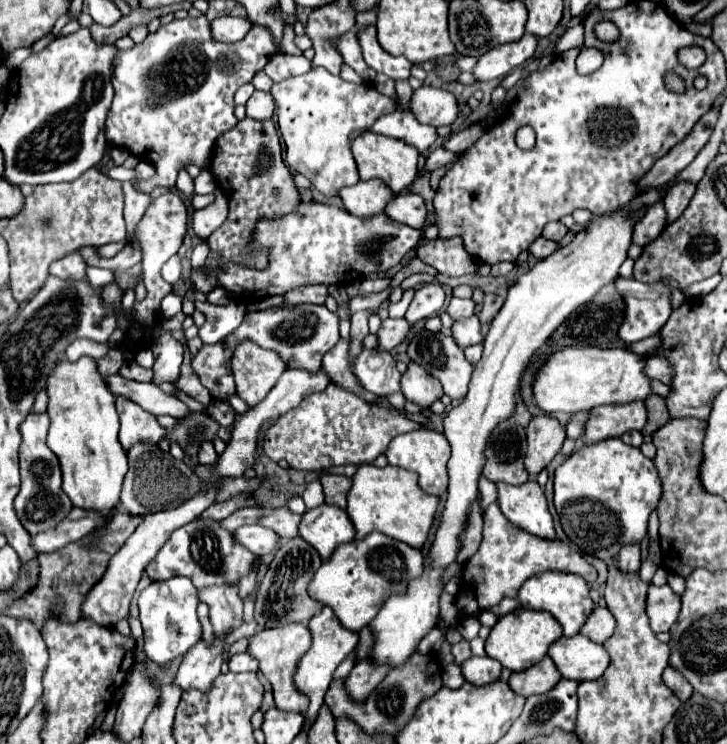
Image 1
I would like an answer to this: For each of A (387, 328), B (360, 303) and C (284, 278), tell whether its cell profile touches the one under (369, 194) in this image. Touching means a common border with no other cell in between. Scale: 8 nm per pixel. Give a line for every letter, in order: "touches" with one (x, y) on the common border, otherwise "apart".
A: apart
B: apart
C: touches (362, 216)

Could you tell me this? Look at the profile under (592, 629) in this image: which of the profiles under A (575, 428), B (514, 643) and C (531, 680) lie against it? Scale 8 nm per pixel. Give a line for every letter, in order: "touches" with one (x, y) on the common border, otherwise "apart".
A: apart
B: apart
C: apart

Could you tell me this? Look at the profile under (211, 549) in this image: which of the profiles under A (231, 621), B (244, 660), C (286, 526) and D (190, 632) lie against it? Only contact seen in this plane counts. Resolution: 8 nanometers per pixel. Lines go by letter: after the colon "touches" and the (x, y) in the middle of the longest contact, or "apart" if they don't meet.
A: touches (218, 584)
B: apart
C: touches (225, 528)
D: touches (179, 576)

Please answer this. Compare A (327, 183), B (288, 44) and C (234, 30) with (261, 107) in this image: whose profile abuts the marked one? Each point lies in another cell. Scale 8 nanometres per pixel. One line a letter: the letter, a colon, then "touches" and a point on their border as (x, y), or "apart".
A: touches (274, 101)
B: apart
C: apart

